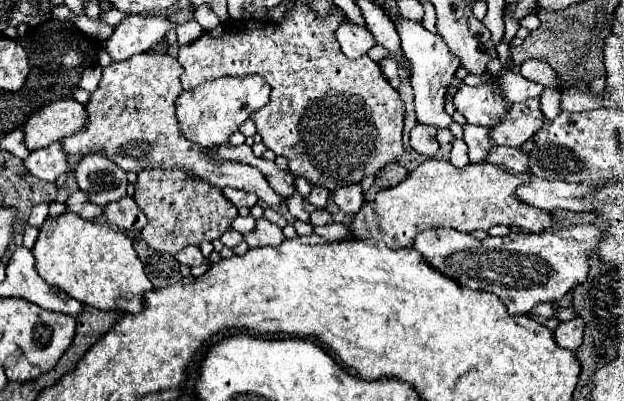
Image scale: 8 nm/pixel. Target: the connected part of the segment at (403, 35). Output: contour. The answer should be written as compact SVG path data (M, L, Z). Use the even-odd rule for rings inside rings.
M394 17L392 21L394 21L394 25L398 29L398 35L402 39L402 51L412 63L410 85L414 89L418 123L432 125L436 129L448 127L452 123L452 117L444 111L444 93L446 93L446 85L454 79L454 73L458 69L458 59L454 59L450 49L442 41L442 37L424 29L422 23L416 23L416 21L410 21L410 19L400 19L400 17Z

